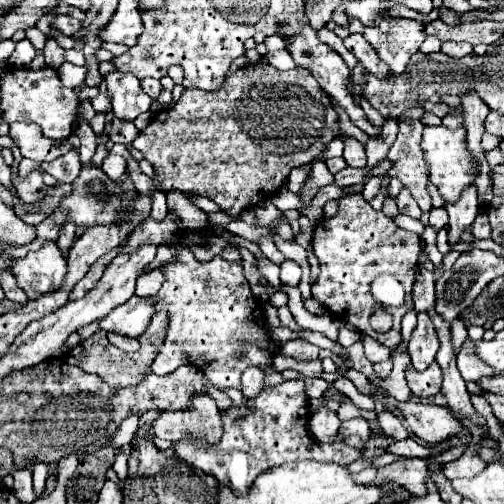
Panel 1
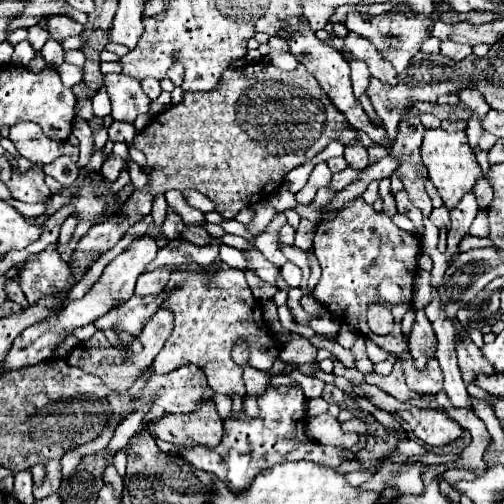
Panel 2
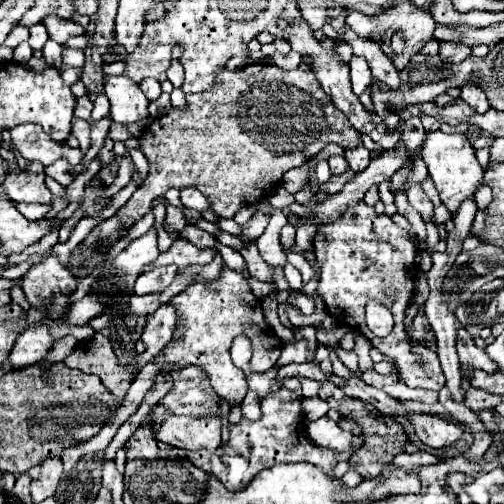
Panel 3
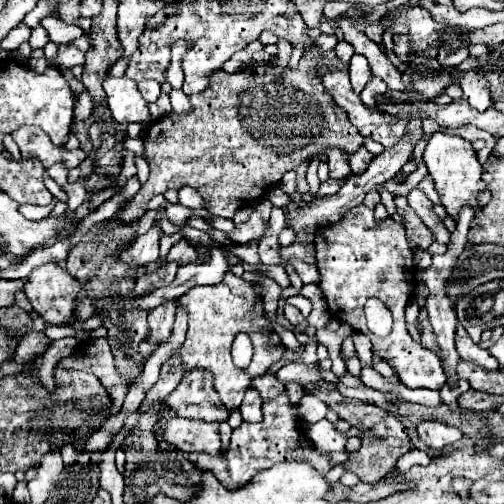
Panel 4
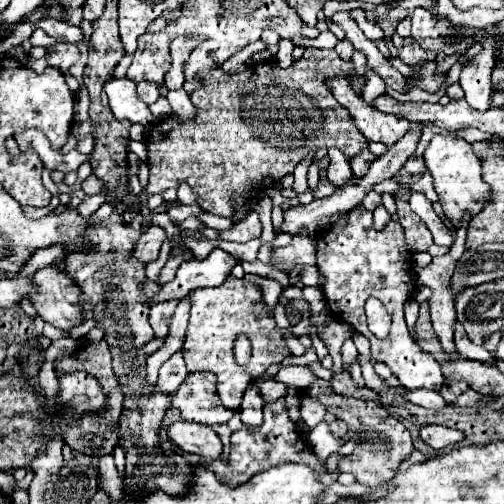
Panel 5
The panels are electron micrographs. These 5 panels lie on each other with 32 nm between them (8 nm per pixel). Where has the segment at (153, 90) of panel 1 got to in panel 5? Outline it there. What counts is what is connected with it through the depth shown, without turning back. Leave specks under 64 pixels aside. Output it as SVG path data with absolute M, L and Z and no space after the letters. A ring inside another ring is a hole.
M138 82L138 96L146 102L146 104L152 104L158 100L160 96L160 88L152 82Z

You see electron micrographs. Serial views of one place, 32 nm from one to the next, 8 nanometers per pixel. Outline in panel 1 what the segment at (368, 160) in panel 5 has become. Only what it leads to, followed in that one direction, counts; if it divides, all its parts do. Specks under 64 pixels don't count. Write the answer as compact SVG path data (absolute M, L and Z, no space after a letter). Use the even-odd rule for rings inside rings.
M344 138L344 160L348 162L348 166L354 168L364 168L366 166L366 154L364 154L364 146L356 140L356 138Z

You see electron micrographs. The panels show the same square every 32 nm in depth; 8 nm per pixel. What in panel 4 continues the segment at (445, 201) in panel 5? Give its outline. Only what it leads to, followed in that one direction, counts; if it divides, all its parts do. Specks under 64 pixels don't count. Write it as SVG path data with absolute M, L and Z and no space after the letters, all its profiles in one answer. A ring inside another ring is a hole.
M436 132L428 138L428 144L424 148L424 162L426 162L430 176L434 178L434 186L440 194L440 202L446 208L446 212L450 214L450 218L456 220L460 208L466 204L474 206L476 210L480 208L476 202L476 196L478 196L478 192L482 192L486 188L486 184L482 180L482 164L478 162L476 152L468 140L464 140L462 136L456 136L456 134Z

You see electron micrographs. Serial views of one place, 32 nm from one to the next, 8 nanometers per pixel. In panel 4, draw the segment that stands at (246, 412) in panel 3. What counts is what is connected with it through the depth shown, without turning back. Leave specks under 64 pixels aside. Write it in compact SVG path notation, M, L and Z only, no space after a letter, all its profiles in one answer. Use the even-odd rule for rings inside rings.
M249 387L239 407L243 421L256 423L262 420L262 404L263 399L260 398L260 394Z

